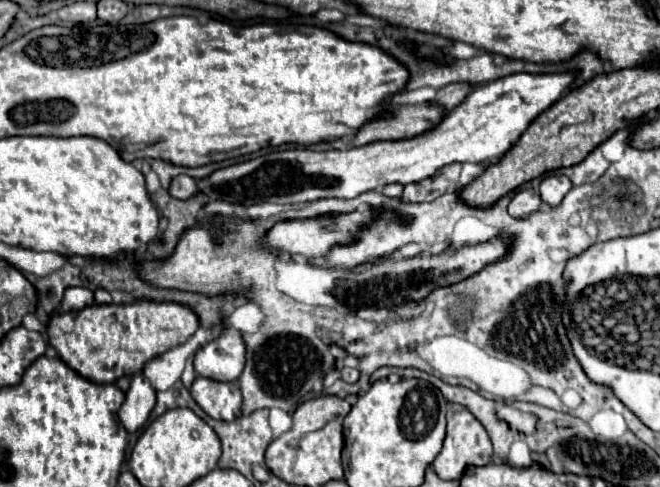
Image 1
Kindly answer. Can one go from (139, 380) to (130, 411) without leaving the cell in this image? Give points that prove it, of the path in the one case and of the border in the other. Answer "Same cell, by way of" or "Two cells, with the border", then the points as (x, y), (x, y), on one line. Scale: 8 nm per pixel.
Same cell, by way of (133, 396)

